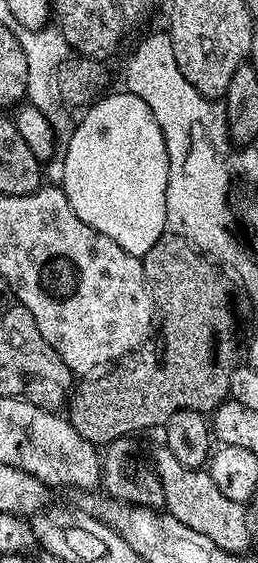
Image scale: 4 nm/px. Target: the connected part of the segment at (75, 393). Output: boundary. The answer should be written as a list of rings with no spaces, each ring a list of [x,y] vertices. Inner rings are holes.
[[[165,232],[157,244],[153,244],[153,248],[143,254],[141,261],[151,292],[151,333],[136,350],[119,359],[106,372],[90,380],[80,381],[83,383],[80,386],[78,383],[72,389],[65,403],[67,421],[97,448],[106,448],[113,440],[134,435],[134,430],[166,427],[173,412],[196,410],[210,415],[223,402],[228,401],[231,373],[241,358],[241,342],[239,346],[235,339],[235,314],[231,311],[231,298],[227,295],[228,283],[203,254],[181,235]]]

